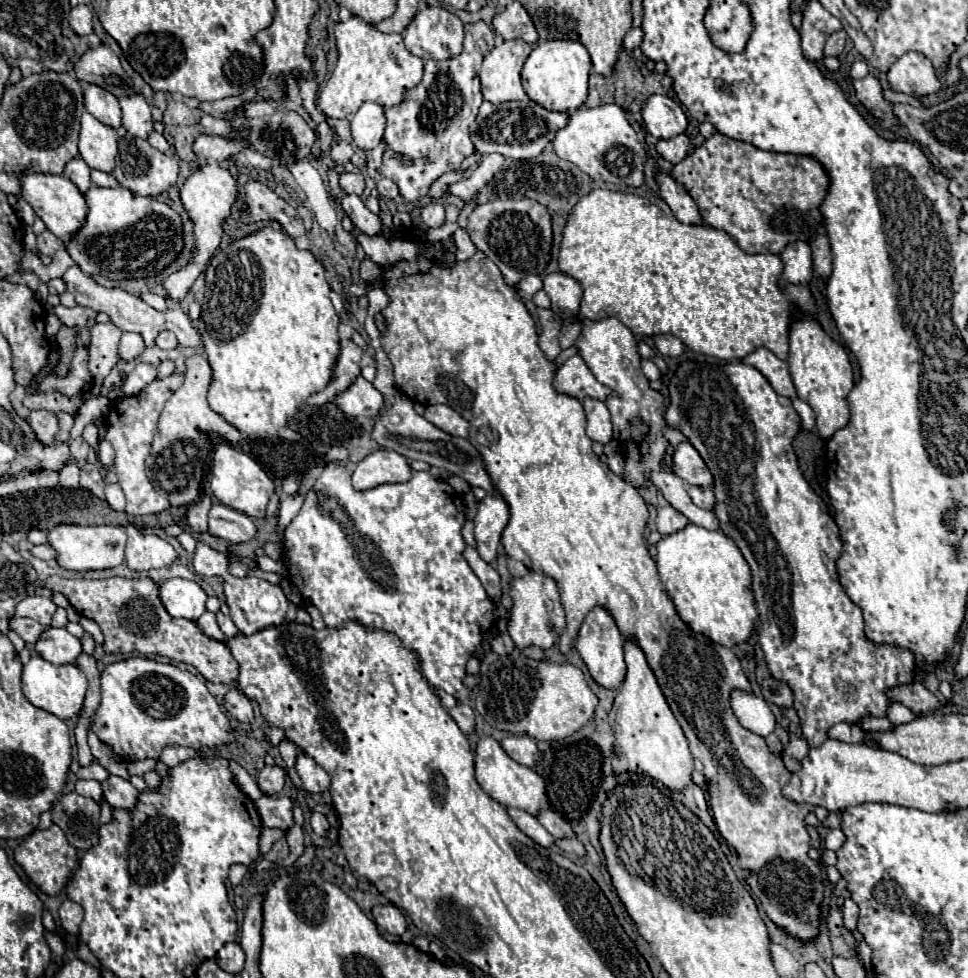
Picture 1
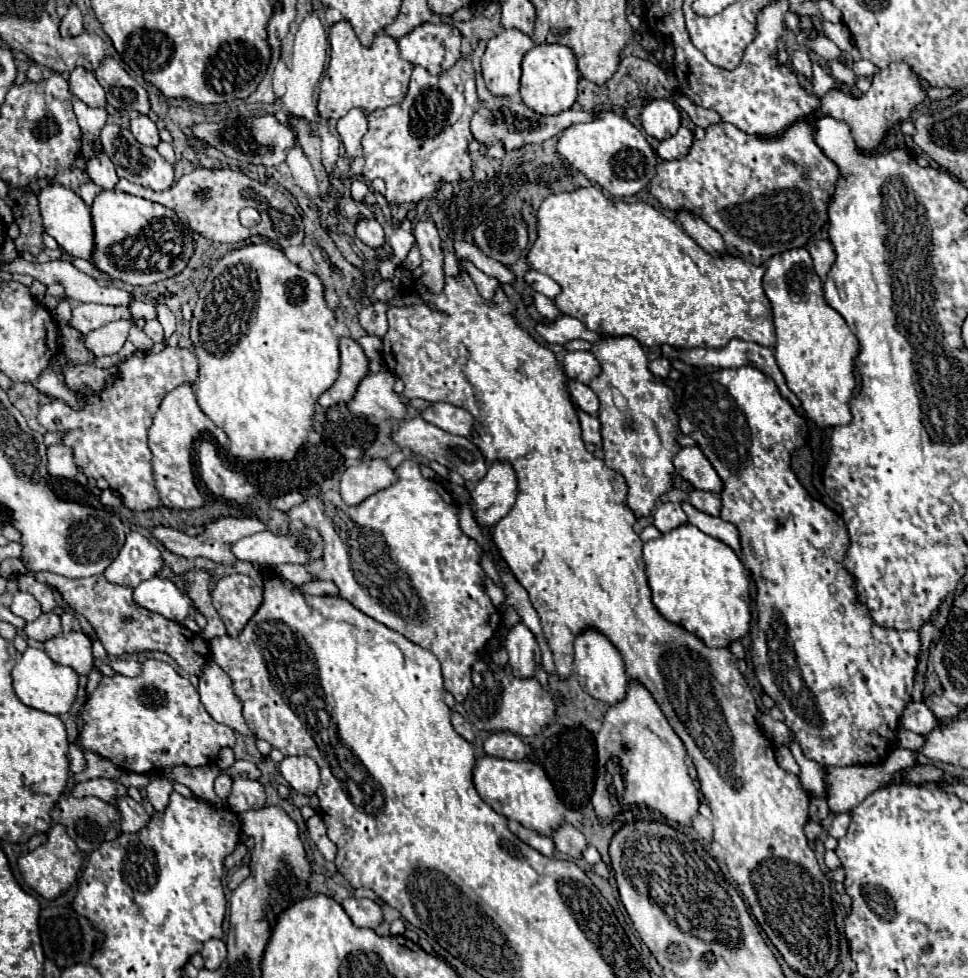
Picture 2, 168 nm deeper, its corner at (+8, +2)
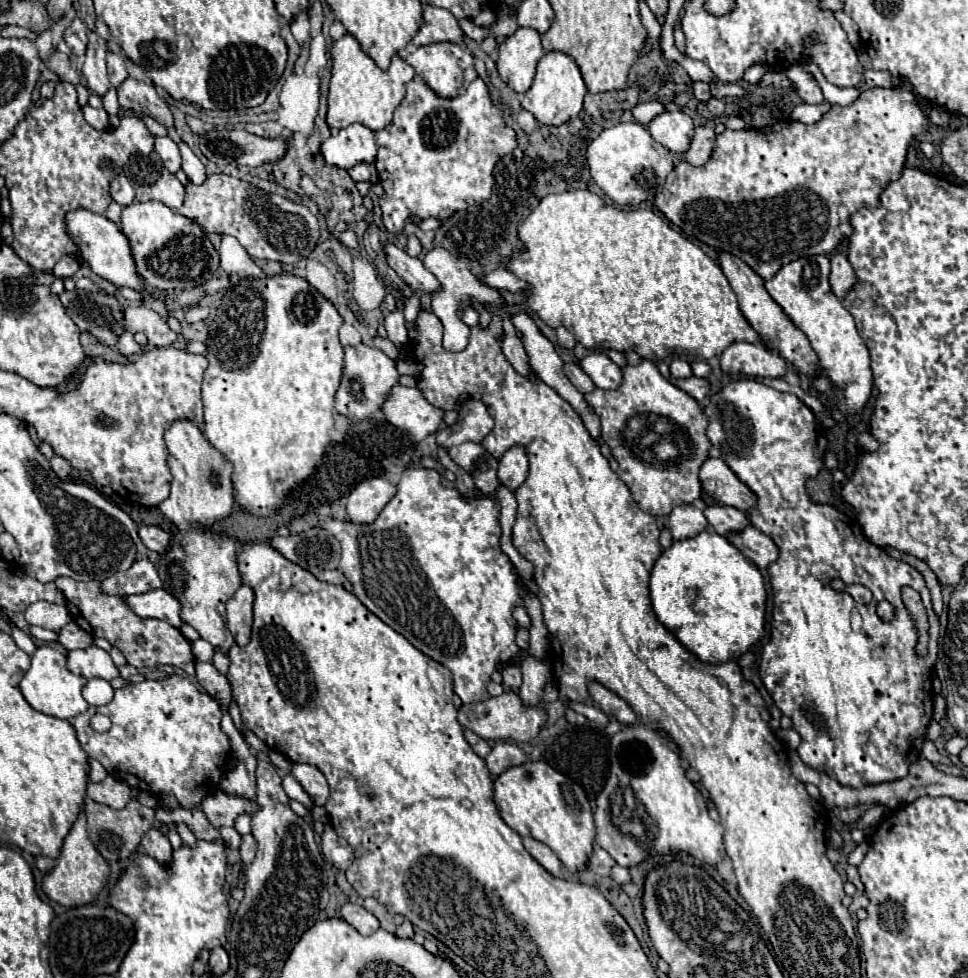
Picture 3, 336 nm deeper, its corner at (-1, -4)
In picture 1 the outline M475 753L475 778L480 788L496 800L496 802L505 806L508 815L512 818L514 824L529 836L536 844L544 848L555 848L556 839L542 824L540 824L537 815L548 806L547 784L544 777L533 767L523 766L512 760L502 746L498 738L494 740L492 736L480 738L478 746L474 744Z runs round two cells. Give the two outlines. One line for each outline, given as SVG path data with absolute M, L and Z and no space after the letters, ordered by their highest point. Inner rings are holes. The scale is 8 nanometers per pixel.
M484 736L480 738L478 746L474 744L475 753L475 778L480 788L502 804L506 808L518 808L524 810L532 816L537 816L541 810L548 806L547 784L544 777L533 767L523 766L512 760L502 746L500 746L498 738L494 740L492 736Z
M508 807L507 811L520 831L534 840L536 844L548 849L555 848L556 839L540 824L537 816L532 816L532 814L528 814L524 810L518 810L518 808Z

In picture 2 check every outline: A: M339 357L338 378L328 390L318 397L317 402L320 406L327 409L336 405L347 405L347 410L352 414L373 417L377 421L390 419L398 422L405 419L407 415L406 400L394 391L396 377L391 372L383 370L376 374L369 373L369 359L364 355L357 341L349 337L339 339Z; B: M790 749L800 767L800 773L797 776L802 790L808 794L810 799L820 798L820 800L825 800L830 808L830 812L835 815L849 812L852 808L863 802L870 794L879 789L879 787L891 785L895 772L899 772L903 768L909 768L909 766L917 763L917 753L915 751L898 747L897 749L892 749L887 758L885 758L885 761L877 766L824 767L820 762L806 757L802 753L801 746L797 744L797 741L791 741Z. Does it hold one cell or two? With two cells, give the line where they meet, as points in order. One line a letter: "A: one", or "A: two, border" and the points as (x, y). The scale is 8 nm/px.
A: two, border (369, 373), (357, 384), (354, 394), (347, 401), (347, 404)
B: two, border (826, 767), (825, 781), (827, 783), (827, 794), (825, 800)

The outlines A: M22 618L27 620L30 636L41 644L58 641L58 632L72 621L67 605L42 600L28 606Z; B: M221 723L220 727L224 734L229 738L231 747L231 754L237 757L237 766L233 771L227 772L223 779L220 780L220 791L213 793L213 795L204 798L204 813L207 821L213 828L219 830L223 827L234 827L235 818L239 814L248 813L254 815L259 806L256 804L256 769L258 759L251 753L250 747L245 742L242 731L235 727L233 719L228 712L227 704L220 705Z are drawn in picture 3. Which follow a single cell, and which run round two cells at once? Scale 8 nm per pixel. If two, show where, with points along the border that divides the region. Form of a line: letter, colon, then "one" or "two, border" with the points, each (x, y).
A: two, border (28, 626), (30, 624), (39, 625), (57, 633)
B: two, border (220, 791), (223, 790), (228, 794), (238, 795), (255, 801)

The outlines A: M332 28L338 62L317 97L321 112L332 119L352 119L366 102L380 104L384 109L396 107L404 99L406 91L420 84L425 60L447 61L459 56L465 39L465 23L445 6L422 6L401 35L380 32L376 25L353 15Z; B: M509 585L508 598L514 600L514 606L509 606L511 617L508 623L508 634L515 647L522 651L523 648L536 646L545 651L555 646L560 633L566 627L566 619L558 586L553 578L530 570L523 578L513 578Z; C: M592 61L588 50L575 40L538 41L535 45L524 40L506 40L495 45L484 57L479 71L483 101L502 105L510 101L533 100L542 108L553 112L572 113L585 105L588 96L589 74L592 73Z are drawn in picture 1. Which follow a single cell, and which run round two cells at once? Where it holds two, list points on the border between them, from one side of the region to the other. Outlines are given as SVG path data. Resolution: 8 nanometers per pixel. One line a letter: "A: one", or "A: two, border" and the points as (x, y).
A: two, border (401, 34), (404, 46), (423, 61)
B: one
C: two, border (535, 45), (525, 59), (520, 72), (523, 90), (529, 98)

